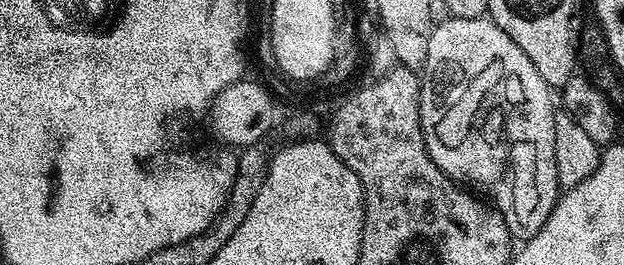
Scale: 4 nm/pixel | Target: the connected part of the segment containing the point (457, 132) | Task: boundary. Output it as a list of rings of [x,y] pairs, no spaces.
[[[486,16],[474,17],[473,19],[461,19],[460,17],[451,17],[434,26],[431,30],[429,39],[429,51],[425,55],[425,63],[421,67],[421,80],[419,83],[419,126],[423,132],[423,141],[427,144],[429,155],[433,163],[446,177],[451,178],[456,183],[467,183],[463,181],[472,181],[475,185],[483,185],[483,189],[488,193],[490,204],[499,210],[499,214],[505,219],[505,227],[509,227],[512,238],[516,242],[525,243],[545,227],[549,215],[553,211],[556,201],[561,196],[561,186],[558,181],[557,159],[554,158],[554,115],[557,112],[557,105],[551,102],[552,86],[537,75],[537,67],[529,63],[529,55],[501,31],[495,22]]]

